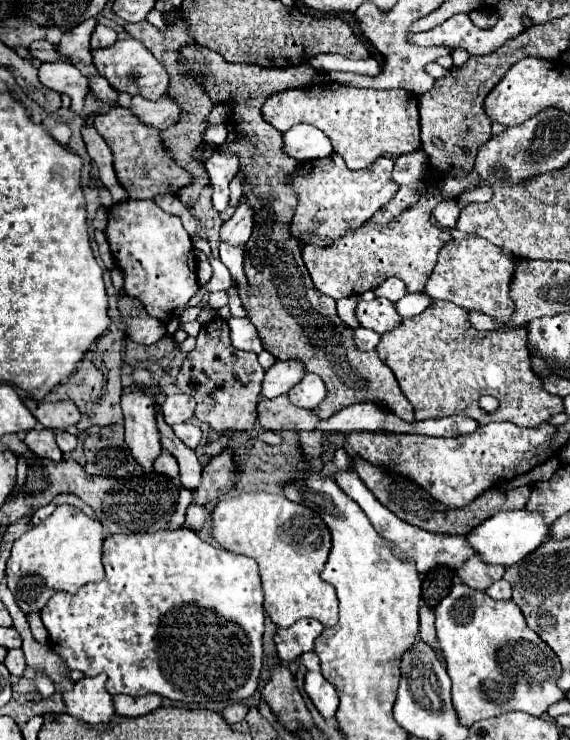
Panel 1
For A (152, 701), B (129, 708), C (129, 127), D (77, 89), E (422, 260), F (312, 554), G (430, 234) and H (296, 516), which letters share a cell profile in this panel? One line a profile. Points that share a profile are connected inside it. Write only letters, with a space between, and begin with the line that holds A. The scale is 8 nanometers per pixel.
A B
C
D
E G
F H

